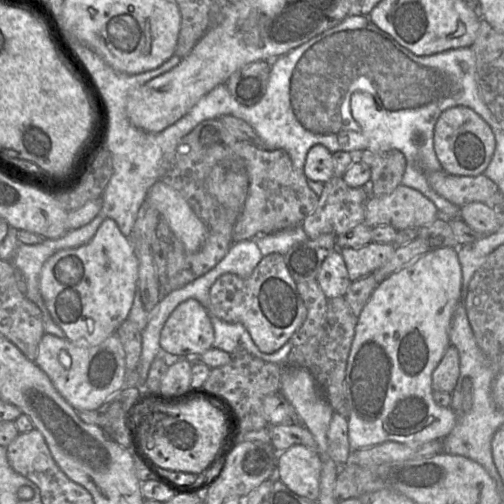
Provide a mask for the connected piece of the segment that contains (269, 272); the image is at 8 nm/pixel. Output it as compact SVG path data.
M280 253L264 255L246 278L232 273L220 276L210 288L207 310L225 322L241 323L263 353L275 352L289 342L307 315L298 284L288 271L284 254Z

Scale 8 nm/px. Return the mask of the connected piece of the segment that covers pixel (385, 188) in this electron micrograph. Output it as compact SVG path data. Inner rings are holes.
M398 150L382 152L363 151L354 156L355 162L366 164L370 171L369 189L373 189L376 196L391 193L398 185L406 169L406 159Z

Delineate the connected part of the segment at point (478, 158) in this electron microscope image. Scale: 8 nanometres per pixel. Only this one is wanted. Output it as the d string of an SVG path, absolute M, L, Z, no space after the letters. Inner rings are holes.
M455 106L439 116L434 127L433 146L441 170L453 175L478 176L487 168L496 141L491 127L481 116L468 107Z

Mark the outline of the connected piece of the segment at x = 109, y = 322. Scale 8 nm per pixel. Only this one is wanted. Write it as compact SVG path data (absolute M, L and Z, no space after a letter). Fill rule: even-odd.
M105 219L86 244L63 249L43 265L39 289L51 320L70 342L95 346L115 334L128 318L137 290L139 262L132 242L112 219Z

